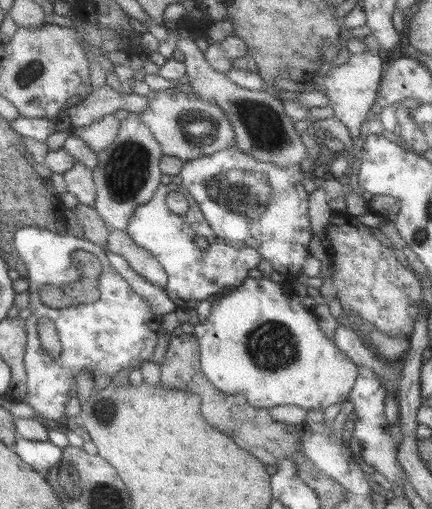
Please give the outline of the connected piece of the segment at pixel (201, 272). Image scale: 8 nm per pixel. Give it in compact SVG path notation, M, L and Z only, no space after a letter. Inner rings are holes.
M161 184L155 197L136 209L127 231L138 245L154 253L165 266L169 275L169 284L165 290L178 309L194 310L212 294L232 293L234 288L244 285L250 270L259 269L263 259L263 254L256 247L240 249L220 238L205 217L199 202L183 184ZM174 191L182 193L188 200L189 209L184 215L174 214L166 204L166 196ZM198 235L206 238L209 244L207 248L196 246L194 238Z

